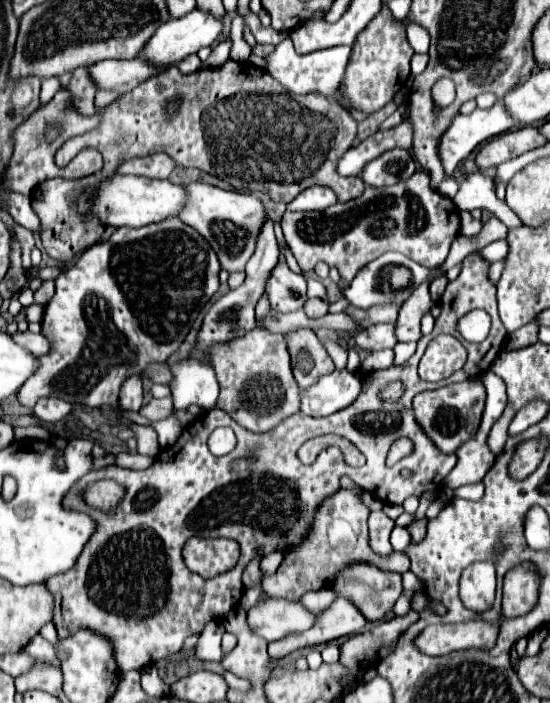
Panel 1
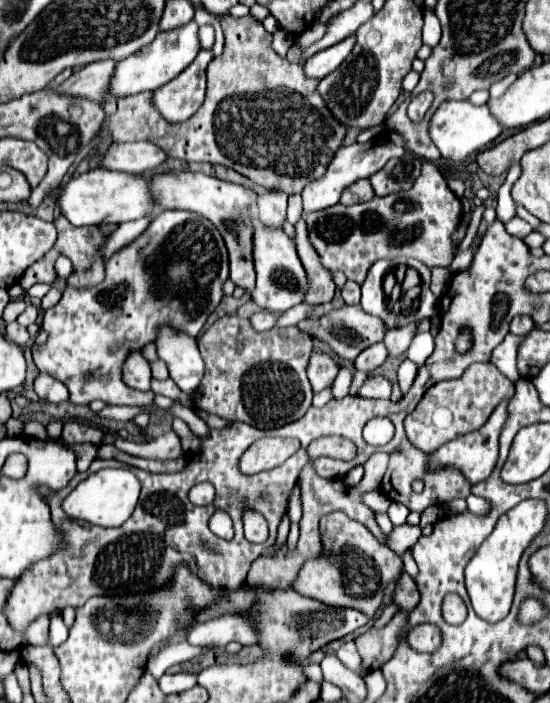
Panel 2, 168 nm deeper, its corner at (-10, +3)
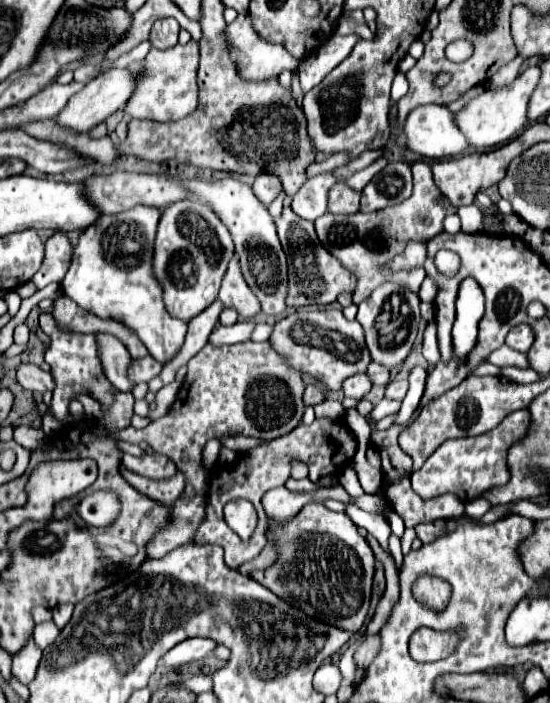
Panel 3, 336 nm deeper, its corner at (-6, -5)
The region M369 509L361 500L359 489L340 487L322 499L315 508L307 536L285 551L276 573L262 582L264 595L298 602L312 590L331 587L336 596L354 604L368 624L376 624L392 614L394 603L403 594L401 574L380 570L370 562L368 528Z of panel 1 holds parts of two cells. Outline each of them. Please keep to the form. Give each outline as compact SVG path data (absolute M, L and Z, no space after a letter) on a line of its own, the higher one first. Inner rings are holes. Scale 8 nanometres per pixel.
M340 487L337 492L322 499L315 508L307 536L285 551L276 573L263 580L264 595L298 602L309 591L331 587L334 576L347 564L355 561L370 562L368 517L369 509L361 500L359 489Z
M366 561L351 562L337 572L334 581L331 581L331 590L335 592L336 596L354 604L354 607L358 608L370 625L388 618L392 614L394 603L403 594L400 573L380 570L374 564Z

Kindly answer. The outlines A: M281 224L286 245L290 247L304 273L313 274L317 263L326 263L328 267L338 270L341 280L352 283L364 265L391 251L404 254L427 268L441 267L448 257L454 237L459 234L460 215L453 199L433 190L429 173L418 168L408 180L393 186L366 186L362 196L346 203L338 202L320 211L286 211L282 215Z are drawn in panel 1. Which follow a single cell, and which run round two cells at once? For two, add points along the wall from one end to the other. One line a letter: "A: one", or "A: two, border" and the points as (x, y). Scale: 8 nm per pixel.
A: one

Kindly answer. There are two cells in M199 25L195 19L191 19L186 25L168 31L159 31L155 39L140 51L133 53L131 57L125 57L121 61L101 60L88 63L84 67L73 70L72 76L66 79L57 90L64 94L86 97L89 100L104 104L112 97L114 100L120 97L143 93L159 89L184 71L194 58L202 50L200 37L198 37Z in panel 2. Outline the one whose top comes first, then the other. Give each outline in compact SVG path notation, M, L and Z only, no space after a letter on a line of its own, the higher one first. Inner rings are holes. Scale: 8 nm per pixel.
M191 19L186 25L177 29L160 30L150 44L133 53L131 57L125 57L117 62L116 72L113 73L110 85L110 97L116 100L120 97L159 89L160 86L174 79L201 52L202 45L198 33L199 25L195 19Z
M101 60L88 63L73 70L72 76L66 79L57 90L64 94L86 97L89 100L104 104L110 97L110 85L113 73L116 72L115 60Z

